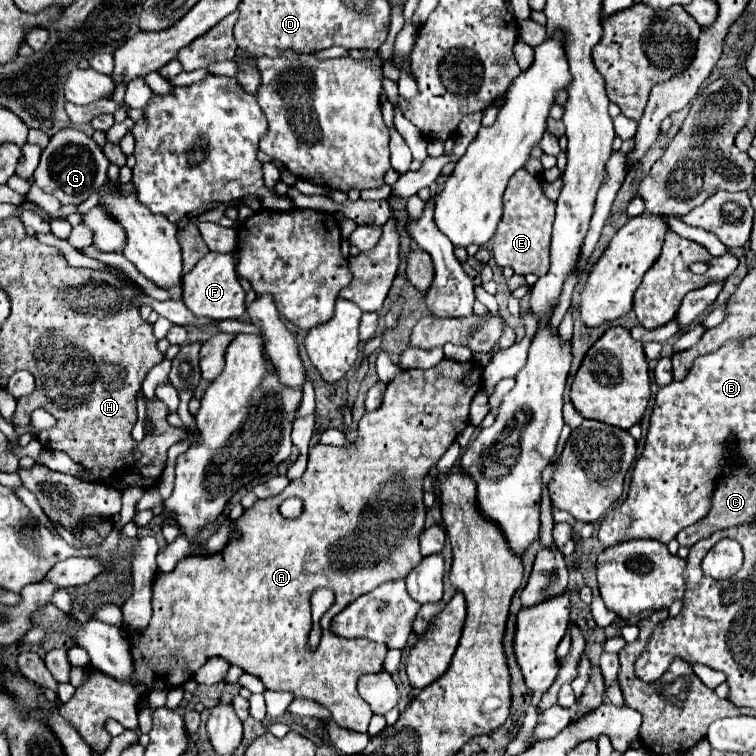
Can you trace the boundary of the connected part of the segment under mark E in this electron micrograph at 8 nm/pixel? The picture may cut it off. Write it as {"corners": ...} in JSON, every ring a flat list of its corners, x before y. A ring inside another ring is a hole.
{"corners":[[518,170,504,192,504,216,498,224,496,236,492,238,492,252,498,266,512,266,516,274,536,274,544,276,550,268,548,252,552,238,552,222,556,214,556,204,542,192,542,180,532,176,528,170]]}

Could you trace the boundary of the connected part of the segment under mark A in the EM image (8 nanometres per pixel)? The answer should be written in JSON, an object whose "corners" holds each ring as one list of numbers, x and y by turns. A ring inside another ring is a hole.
{"corners":[[444,358,440,364,436,364,434,368,430,370,404,370,402,374,398,374,386,388,386,394,384,394,384,400,382,404,374,410,374,412,368,412,360,424,358,424,358,440,354,442,352,448,336,448,336,446,324,446,324,444,316,444,312,450,310,450,310,456,308,456,308,468,306,472,292,480,288,484,288,488,284,492,280,492,278,496,274,498,266,498,266,500,258,500,254,504,254,508,248,508,244,510,242,518,238,518,238,528,240,528,240,538,236,542,230,542,226,544,226,548,218,554,212,554,208,558,202,558,202,556,186,556,182,558,174,572,170,574,160,574,158,580,154,582,154,596,152,596,152,608,154,608,154,614,152,614,152,622,148,626,148,630,144,630,142,634,130,634,130,652,132,652,132,658,134,658,134,670,136,670,136,676,132,682,124,684,112,676,106,676,104,672,98,672,94,668,88,668,90,674,84,682,84,686,76,688,76,694,70,702,62,704,60,706,60,714,80,732,80,736,98,752,102,754,106,748,104,744,108,744,112,740,112,736,108,734,106,730,106,722,112,718,116,722,120,722,126,730,134,730,138,728,138,702,148,694,148,690,154,690,154,688,178,688,182,684,186,684,194,672,204,666,206,660,214,658,214,656,220,656,224,658,226,662,230,662,232,666,240,666,244,672,260,678,264,682,264,686,268,690,286,690,286,692,292,692,296,698,310,698,310,700,316,700,318,704,326,706,330,712,332,712,332,718,338,726,346,728,346,730,354,730,354,732,366,732,368,730,368,724,370,724,370,718,372,718,372,710,370,706,356,694,356,682,362,674,370,674,370,672,380,672,382,670,382,662,384,662,384,656,388,652,386,646,378,646,376,642,370,642,370,640,348,640,348,638,340,638,336,636,332,630,330,630,330,624,332,624,332,618,336,614,340,614,348,604,352,604,352,600,356,600,358,596,374,590,376,586,388,582,388,580,396,580,396,578,406,578,406,574,416,568,422,560,422,554,420,554,420,546,418,546,418,536,422,534,424,530,424,516,426,516,426,506,422,502,422,480,424,476,428,476,428,472,436,466,436,462,440,460,440,456,448,450,448,446,458,438,458,434,470,424,470,402,474,398,474,394,482,388,482,372,484,368,476,362,456,362,456,360,450,360,450,358],[290,496,298,496,304,500,304,512,302,516,294,518,294,520,288,520,280,514,280,500,286,500],[318,588,330,588,334,590,336,594,336,602,334,606,322,616,320,620,320,628,322,628,322,636,320,636,320,644,318,648,308,648,308,634,312,630,312,614,310,614,310,596,314,590]]}

